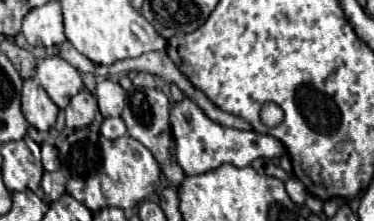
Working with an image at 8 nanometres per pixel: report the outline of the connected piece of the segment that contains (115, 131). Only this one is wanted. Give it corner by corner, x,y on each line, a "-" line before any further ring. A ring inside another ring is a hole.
105,118
103,124
101,124
101,134
109,140
115,140
115,138
121,138
127,134
127,128
125,128
125,122
121,118

